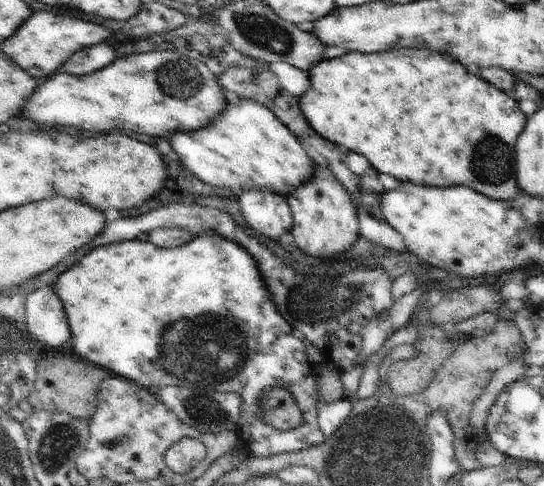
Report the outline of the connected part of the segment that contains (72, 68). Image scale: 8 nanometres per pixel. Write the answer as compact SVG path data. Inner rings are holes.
M102 42L101 44L81 49L76 52L74 57L70 57L66 61L66 65L59 67L59 71L76 76L100 71L100 69L104 69L106 65L110 65L116 59L112 47L110 42Z

